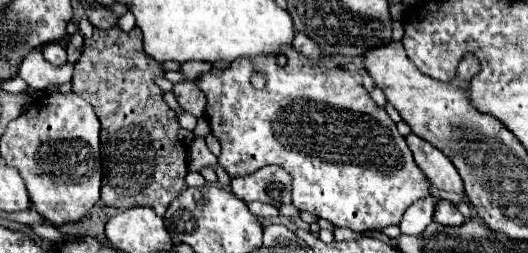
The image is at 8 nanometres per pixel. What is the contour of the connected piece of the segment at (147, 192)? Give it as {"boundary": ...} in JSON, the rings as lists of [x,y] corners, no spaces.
{"boundary":[[[117,26],[109,28],[109,30],[93,30],[93,36],[91,38],[85,38],[83,42],[83,52],[81,52],[81,58],[79,62],[75,64],[75,72],[73,72],[73,92],[83,96],[93,108],[95,108],[95,114],[101,122],[101,168],[103,168],[103,180],[101,180],[101,202],[105,206],[111,206],[111,208],[135,208],[135,206],[147,206],[147,208],[153,208],[159,216],[165,214],[167,206],[171,204],[173,198],[177,198],[185,188],[185,176],[187,176],[187,148],[177,140],[177,132],[179,132],[179,124],[177,124],[177,118],[175,118],[175,112],[165,104],[163,100],[163,90],[153,82],[155,76],[161,76],[161,68],[159,64],[145,54],[143,50],[143,42],[141,42],[141,30],[139,28],[133,28],[131,32],[121,32]]]}

